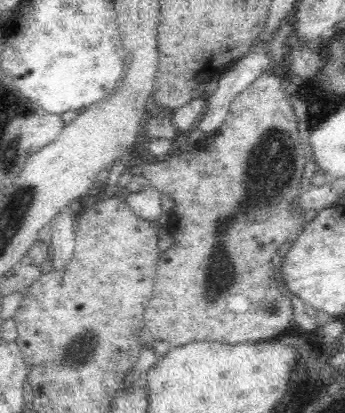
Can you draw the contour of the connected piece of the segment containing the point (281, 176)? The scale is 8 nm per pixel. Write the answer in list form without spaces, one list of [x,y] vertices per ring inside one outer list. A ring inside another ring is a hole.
[[[263,73],[232,100],[222,126],[210,142],[191,145],[185,152],[173,150],[167,157],[145,164],[141,169],[150,185],[169,194],[175,202],[175,208],[168,219],[170,230],[174,232],[171,234],[174,236],[174,246],[165,250],[164,256],[158,260],[160,276],[156,276],[154,298],[150,300],[144,316],[146,328],[156,340],[166,340],[172,346],[184,346],[188,342],[202,340],[235,345],[276,338],[293,328],[290,324],[290,298],[286,298],[278,288],[270,288],[274,272],[272,257],[284,242],[294,242],[306,224],[306,212],[293,206],[295,198],[304,189],[300,180],[307,161],[306,147],[300,143],[301,135],[296,134],[300,126],[296,126],[298,120],[284,87],[279,73]],[[250,282],[256,284],[256,296],[230,296],[234,294],[236,284],[246,288]],[[248,300],[254,304],[252,312],[246,312]]]

